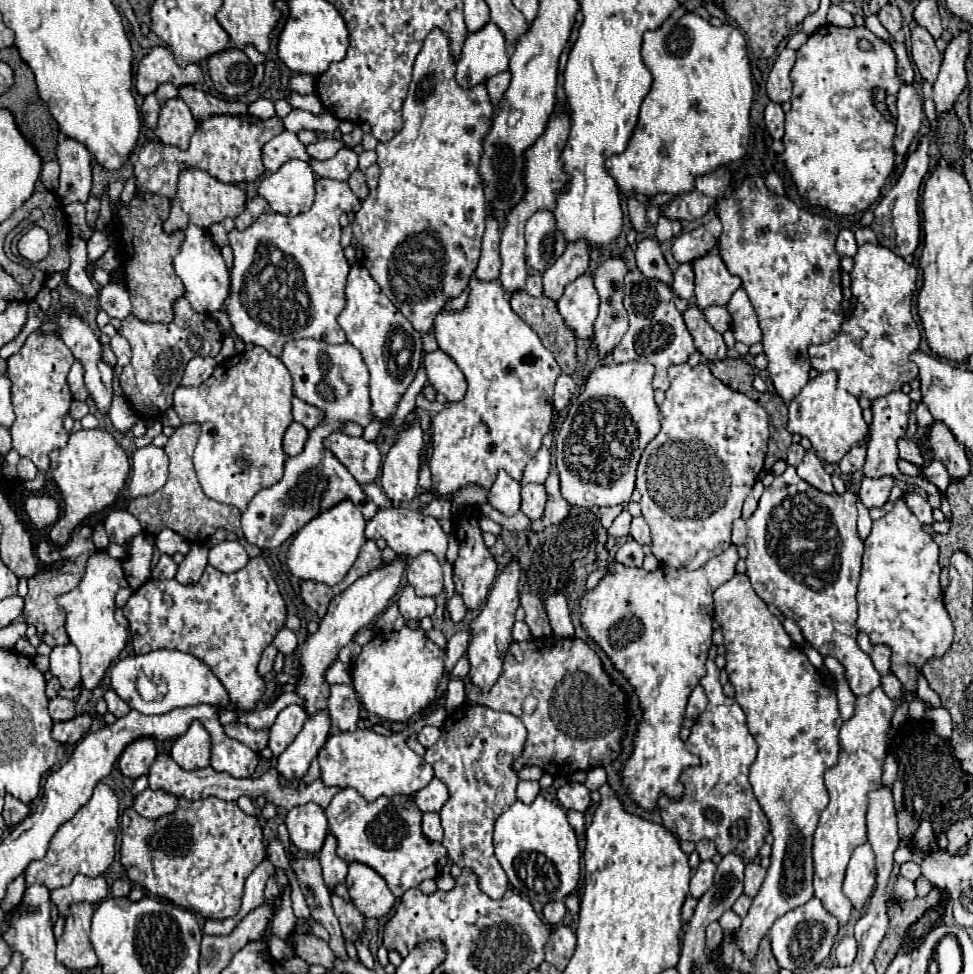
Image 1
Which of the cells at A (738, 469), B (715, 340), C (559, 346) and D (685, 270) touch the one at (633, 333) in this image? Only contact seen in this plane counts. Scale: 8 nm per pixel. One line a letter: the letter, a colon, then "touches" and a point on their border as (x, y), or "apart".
A: touches (667, 372)
B: touches (689, 332)
C: apart
D: touches (671, 291)

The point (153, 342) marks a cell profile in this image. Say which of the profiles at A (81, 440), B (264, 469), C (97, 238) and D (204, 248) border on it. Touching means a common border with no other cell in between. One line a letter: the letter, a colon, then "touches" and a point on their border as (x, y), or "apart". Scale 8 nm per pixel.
A: apart
B: touches (173, 394)
C: apart
D: touches (192, 309)

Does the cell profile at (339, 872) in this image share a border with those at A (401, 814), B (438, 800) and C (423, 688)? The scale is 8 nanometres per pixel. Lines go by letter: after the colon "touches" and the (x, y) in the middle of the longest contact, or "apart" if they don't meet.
A: touches (337, 848)
B: apart
C: apart

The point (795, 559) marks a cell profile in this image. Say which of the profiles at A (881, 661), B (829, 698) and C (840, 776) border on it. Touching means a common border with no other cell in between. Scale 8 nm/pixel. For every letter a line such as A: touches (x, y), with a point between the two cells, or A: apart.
A: touches (873, 663)
B: touches (753, 589)
C: touches (867, 693)

